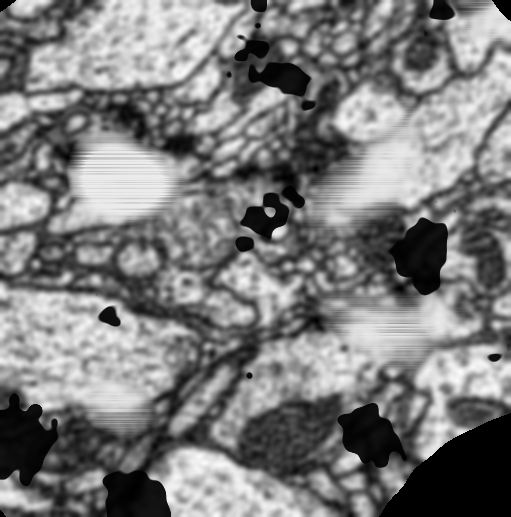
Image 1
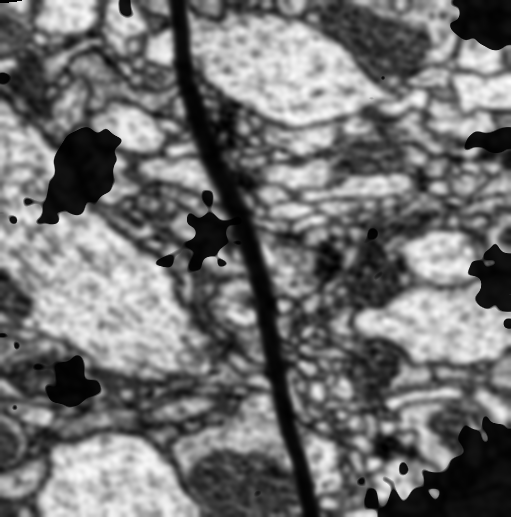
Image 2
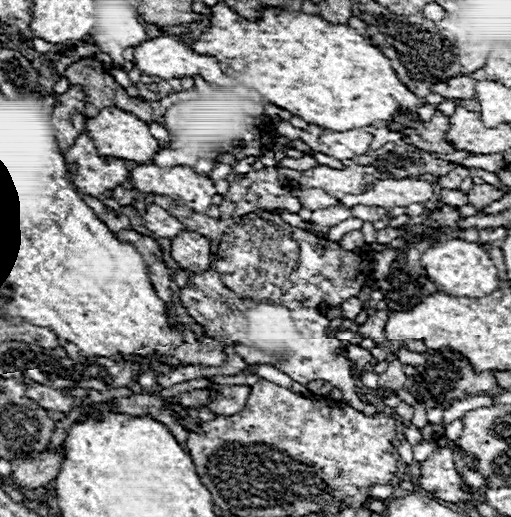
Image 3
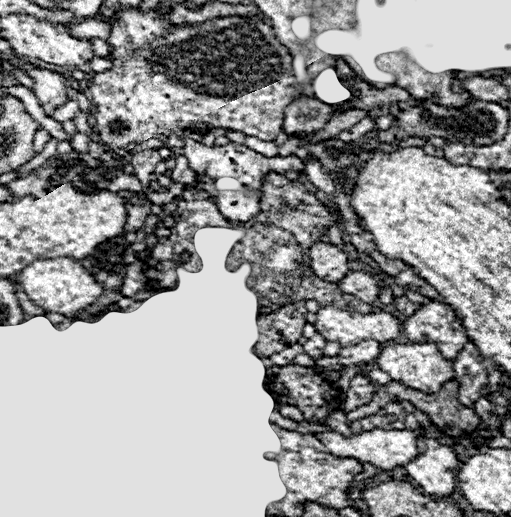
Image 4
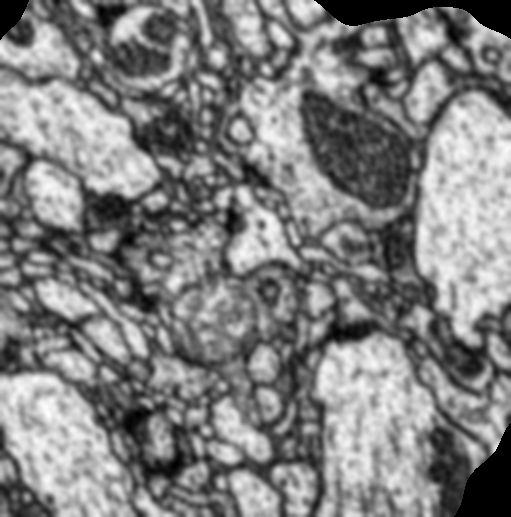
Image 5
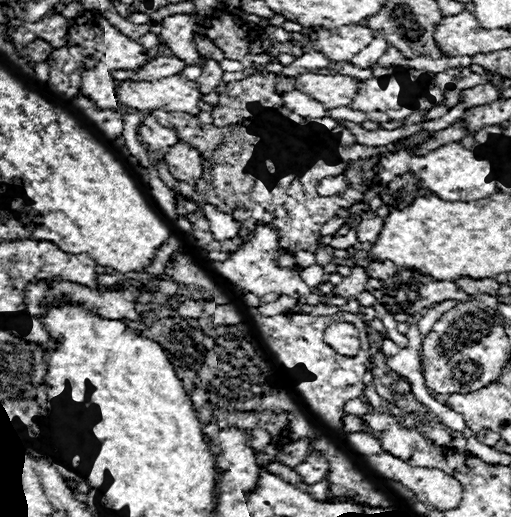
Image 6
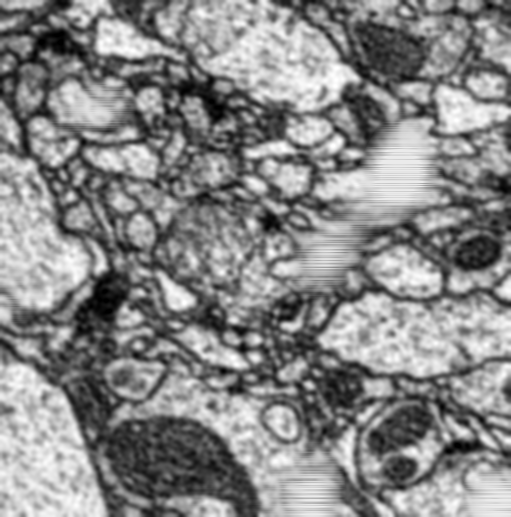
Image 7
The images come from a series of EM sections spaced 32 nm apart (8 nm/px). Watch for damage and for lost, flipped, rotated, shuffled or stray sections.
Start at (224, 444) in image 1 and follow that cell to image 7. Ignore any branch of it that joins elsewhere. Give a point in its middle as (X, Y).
(205, 453)

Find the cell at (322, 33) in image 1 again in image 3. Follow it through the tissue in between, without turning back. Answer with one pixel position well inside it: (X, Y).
(450, 182)

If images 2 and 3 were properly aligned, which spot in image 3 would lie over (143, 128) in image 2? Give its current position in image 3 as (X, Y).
(138, 136)

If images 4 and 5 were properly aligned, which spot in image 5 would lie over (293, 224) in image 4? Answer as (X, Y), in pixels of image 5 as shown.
(263, 312)

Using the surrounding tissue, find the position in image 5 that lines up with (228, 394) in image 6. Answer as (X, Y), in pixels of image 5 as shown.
(398, 145)

